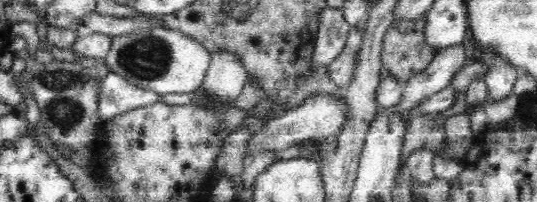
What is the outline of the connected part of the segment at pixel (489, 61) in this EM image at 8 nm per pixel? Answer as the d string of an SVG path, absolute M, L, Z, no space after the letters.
M481 51L481 56L481 61L488 65L485 73L485 82L488 86L487 101L496 104L502 98L508 98L512 94L512 87L518 79L518 71L516 66L510 66L506 59L498 58L498 55Z

